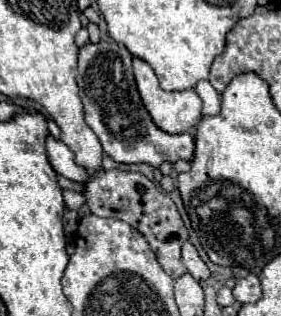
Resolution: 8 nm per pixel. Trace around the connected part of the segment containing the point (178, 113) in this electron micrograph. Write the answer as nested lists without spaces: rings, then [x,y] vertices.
[[[133,59],[133,73],[135,73],[135,83],[137,83],[137,91],[143,99],[143,105],[147,107],[153,123],[161,129],[161,131],[167,131],[171,135],[179,135],[179,133],[185,133],[189,131],[199,119],[201,119],[201,99],[199,95],[193,91],[193,89],[187,89],[187,91],[163,91],[159,87],[159,81],[153,73],[153,69],[141,61],[141,59]]]

